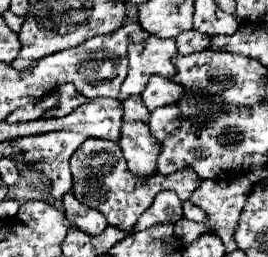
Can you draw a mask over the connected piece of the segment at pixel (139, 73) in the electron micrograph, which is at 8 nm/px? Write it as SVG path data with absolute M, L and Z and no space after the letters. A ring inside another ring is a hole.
M149 36L141 44L131 44L127 54L129 74L121 86L121 94L117 100L123 102L123 98L141 94L153 74L163 78L173 78L175 64L171 62L171 58L175 58L175 54L177 54L177 46L173 38L163 40L163 38Z

